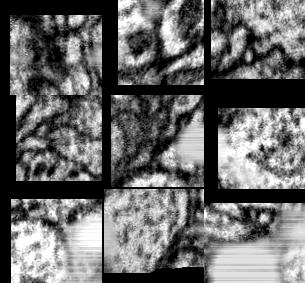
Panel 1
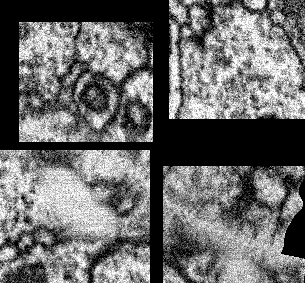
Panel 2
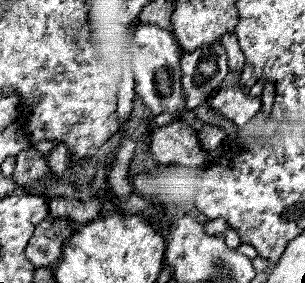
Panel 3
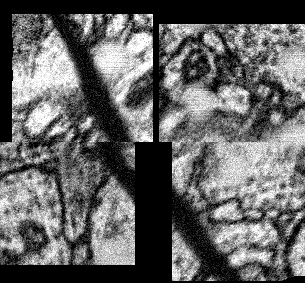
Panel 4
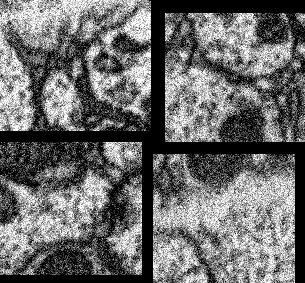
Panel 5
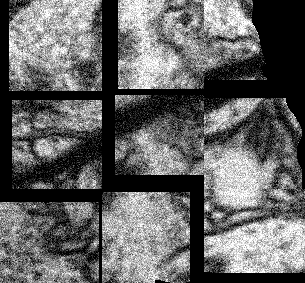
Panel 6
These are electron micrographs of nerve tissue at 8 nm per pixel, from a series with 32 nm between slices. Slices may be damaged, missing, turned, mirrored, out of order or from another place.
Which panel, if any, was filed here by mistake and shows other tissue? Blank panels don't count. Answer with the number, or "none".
5

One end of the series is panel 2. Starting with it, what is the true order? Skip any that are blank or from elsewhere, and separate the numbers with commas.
2, 3, 6, 4, 1

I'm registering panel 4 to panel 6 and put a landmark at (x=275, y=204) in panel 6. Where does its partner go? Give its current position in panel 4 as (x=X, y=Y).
(x=280, y=254)

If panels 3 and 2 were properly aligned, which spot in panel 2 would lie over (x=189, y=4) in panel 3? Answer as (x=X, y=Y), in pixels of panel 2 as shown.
(x=130, y=39)

